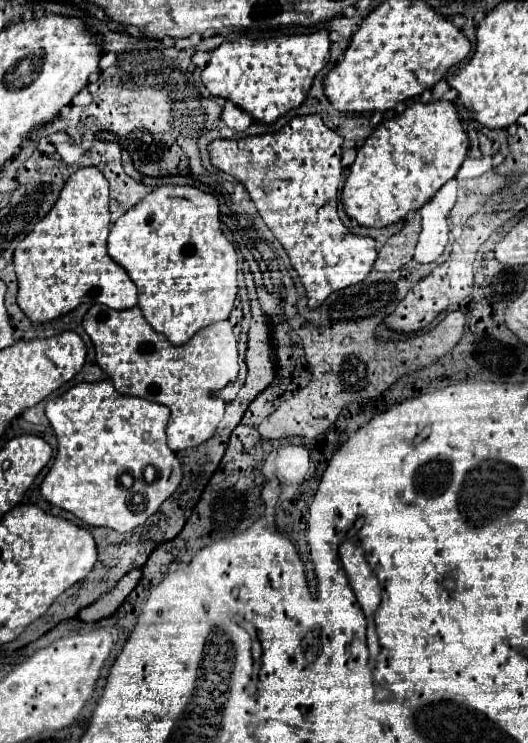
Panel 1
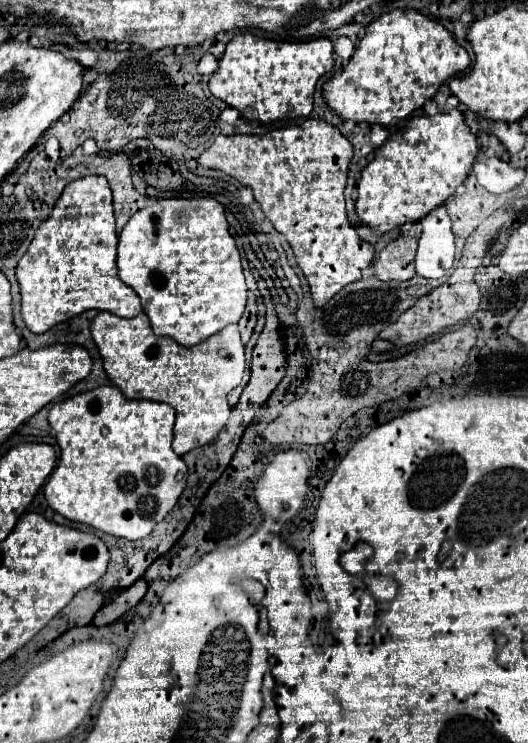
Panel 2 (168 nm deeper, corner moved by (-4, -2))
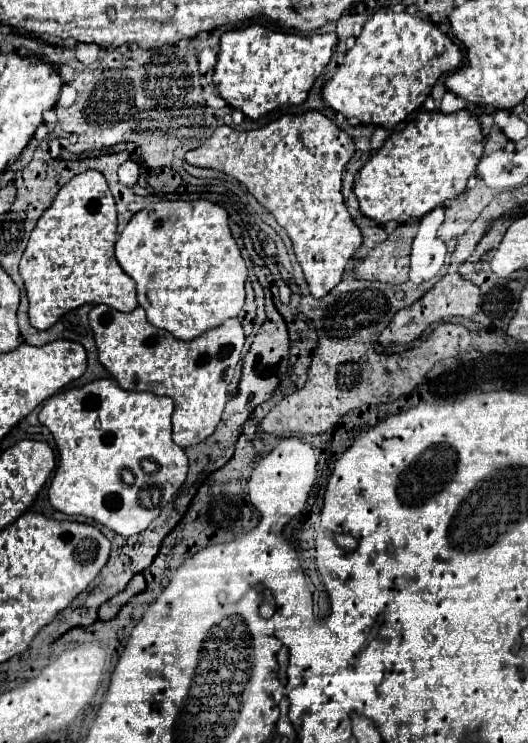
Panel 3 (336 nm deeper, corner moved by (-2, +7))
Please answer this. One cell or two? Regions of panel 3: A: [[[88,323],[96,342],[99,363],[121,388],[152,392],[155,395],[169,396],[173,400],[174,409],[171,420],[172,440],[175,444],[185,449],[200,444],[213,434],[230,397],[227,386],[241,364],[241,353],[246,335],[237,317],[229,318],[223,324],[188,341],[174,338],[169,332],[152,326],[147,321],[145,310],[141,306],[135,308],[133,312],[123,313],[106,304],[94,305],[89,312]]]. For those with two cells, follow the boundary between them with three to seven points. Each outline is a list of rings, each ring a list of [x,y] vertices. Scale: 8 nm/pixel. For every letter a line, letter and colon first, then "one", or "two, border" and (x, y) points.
A: one

